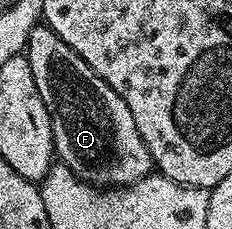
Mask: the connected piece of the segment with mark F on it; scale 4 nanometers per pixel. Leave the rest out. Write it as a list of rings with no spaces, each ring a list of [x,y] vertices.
[[[38,25],[28,35],[26,54],[30,61],[30,70],[34,72],[34,85],[38,85],[38,93],[42,96],[42,105],[46,105],[46,113],[50,113],[52,126],[52,142],[54,155],[63,166],[70,169],[84,183],[101,189],[128,187],[153,174],[154,164],[150,157],[150,149],[146,149],[146,141],[142,141],[142,133],[138,133],[138,125],[134,125],[134,117],[130,108],[54,29],[47,25]]]

